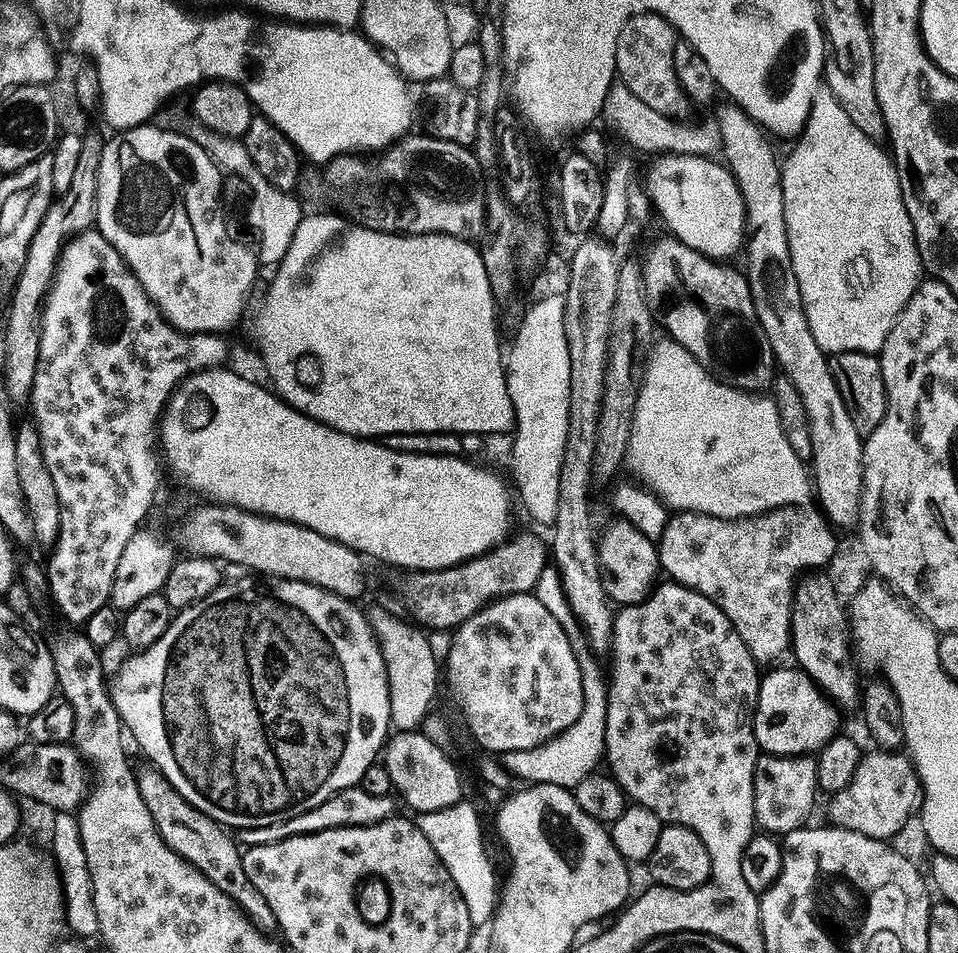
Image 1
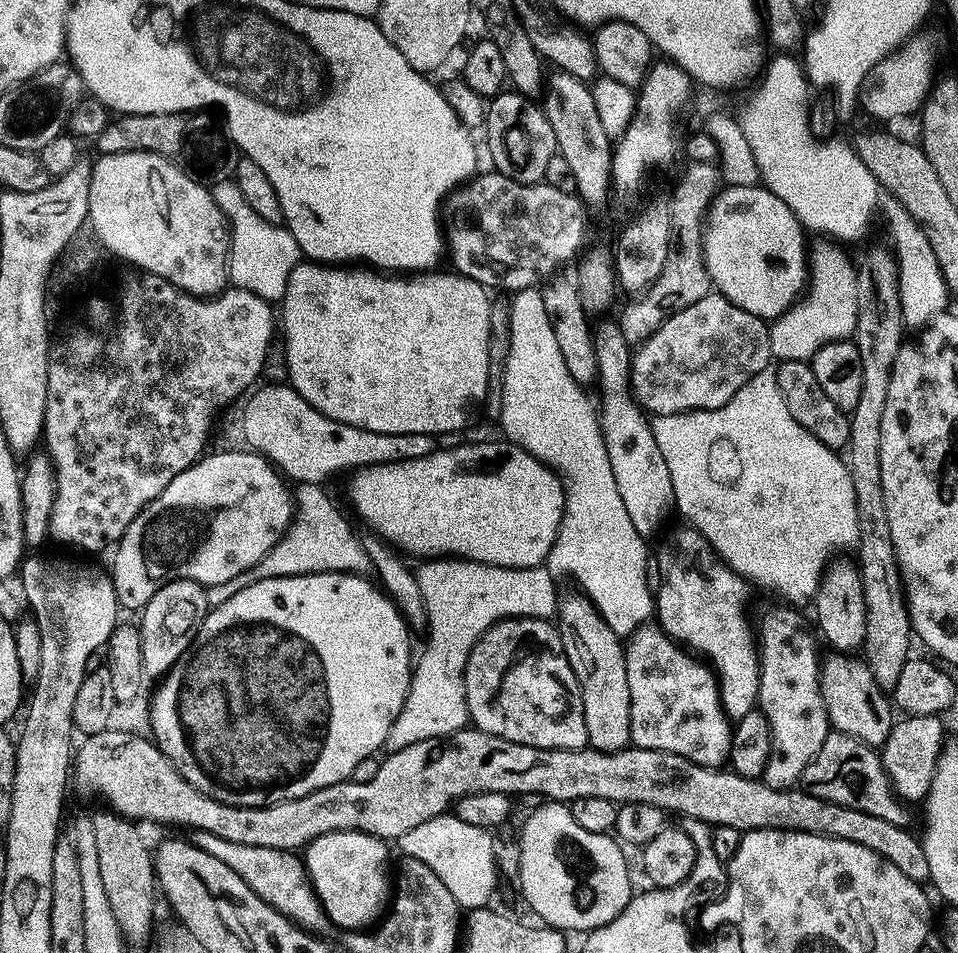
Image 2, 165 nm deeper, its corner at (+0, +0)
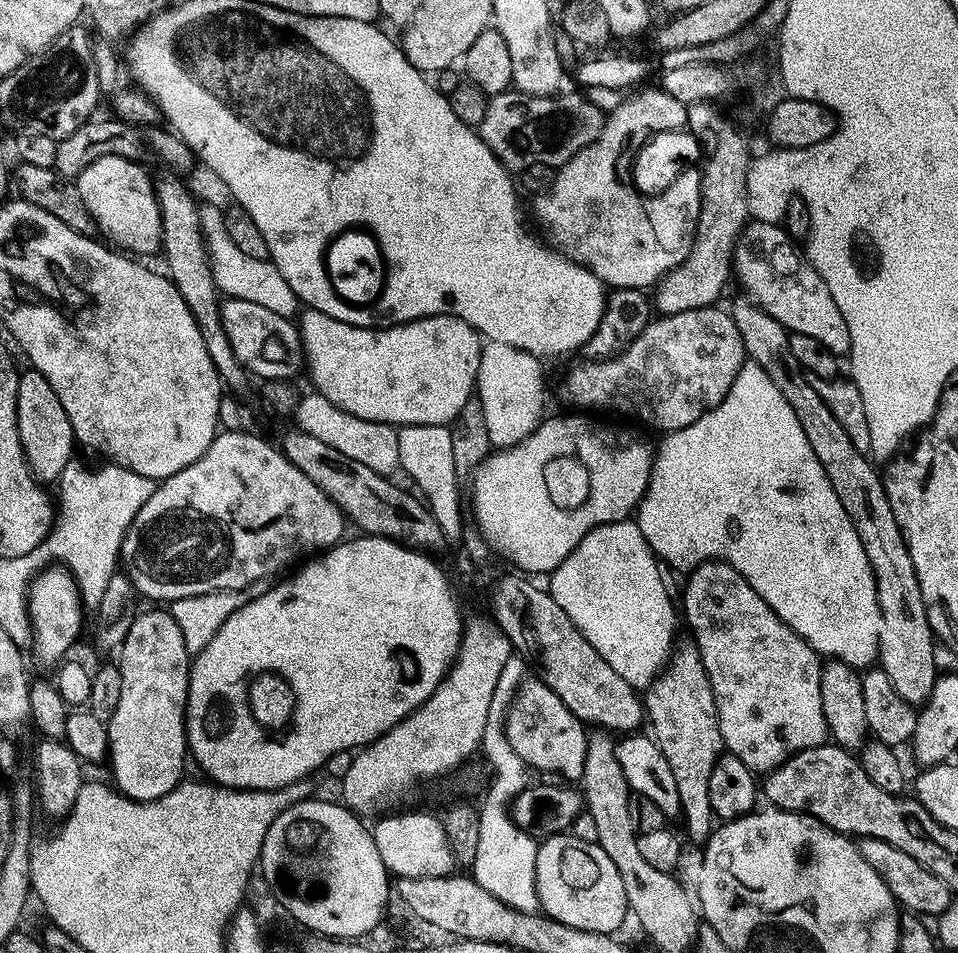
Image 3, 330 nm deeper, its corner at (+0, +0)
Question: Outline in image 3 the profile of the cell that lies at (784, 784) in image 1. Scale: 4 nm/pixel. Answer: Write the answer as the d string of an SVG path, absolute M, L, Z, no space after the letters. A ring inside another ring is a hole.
M719 562L704 564L701 568L691 573L687 580L688 585L684 588L682 616L683 619L684 616L688 619L688 628L692 631L693 638L696 639L693 640L694 646L700 652L704 669L708 675L708 681L711 682L714 690L716 709L720 711L720 729L722 730L725 749L731 755L742 758L742 762L746 762L746 766L753 774L767 774L776 771L787 760L797 756L799 752L805 752L811 748L821 748L823 744L829 743L828 723L826 722L826 714L822 710L822 660L818 653L797 632L790 630L790 626L786 626L786 622L782 622L782 618L778 618L778 614L774 614L774 610L770 605L750 586L750 582L746 582L746 578L742 578L742 574L738 574L738 570L734 570L728 564Z

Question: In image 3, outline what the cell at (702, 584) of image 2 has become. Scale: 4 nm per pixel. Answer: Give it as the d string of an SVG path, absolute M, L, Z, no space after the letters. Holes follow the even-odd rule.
M688 646L681 652L679 649L660 677L647 689L643 702L650 728L652 724L651 735L666 761L670 762L678 782L683 808L682 824L688 827L687 839L692 839L699 846L707 845L714 831L710 778L725 747L720 729L720 711L716 709L714 690L708 681L699 650L695 646Z

